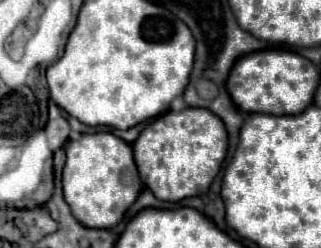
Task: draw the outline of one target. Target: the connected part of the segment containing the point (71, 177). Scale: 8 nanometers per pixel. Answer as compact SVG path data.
M97 132L69 140L65 154L63 196L71 208L71 214L87 228L113 228L121 222L125 210L135 202L143 188L133 162L131 146L109 132Z

